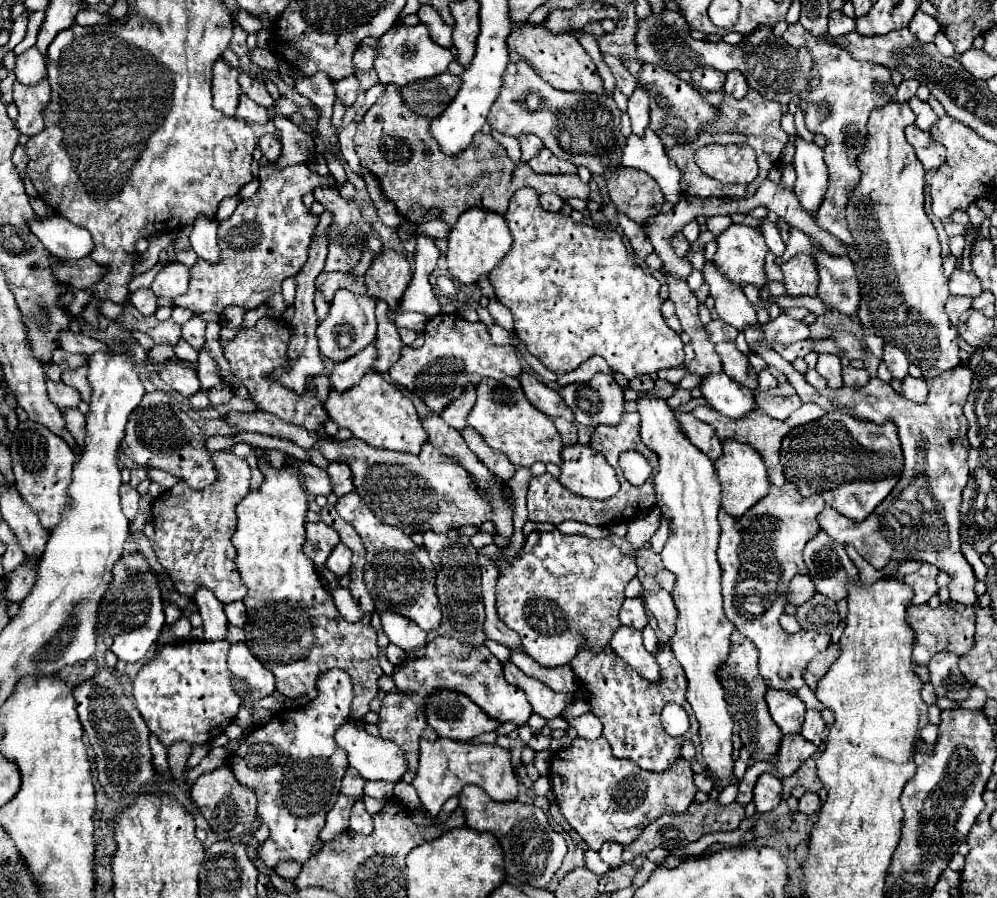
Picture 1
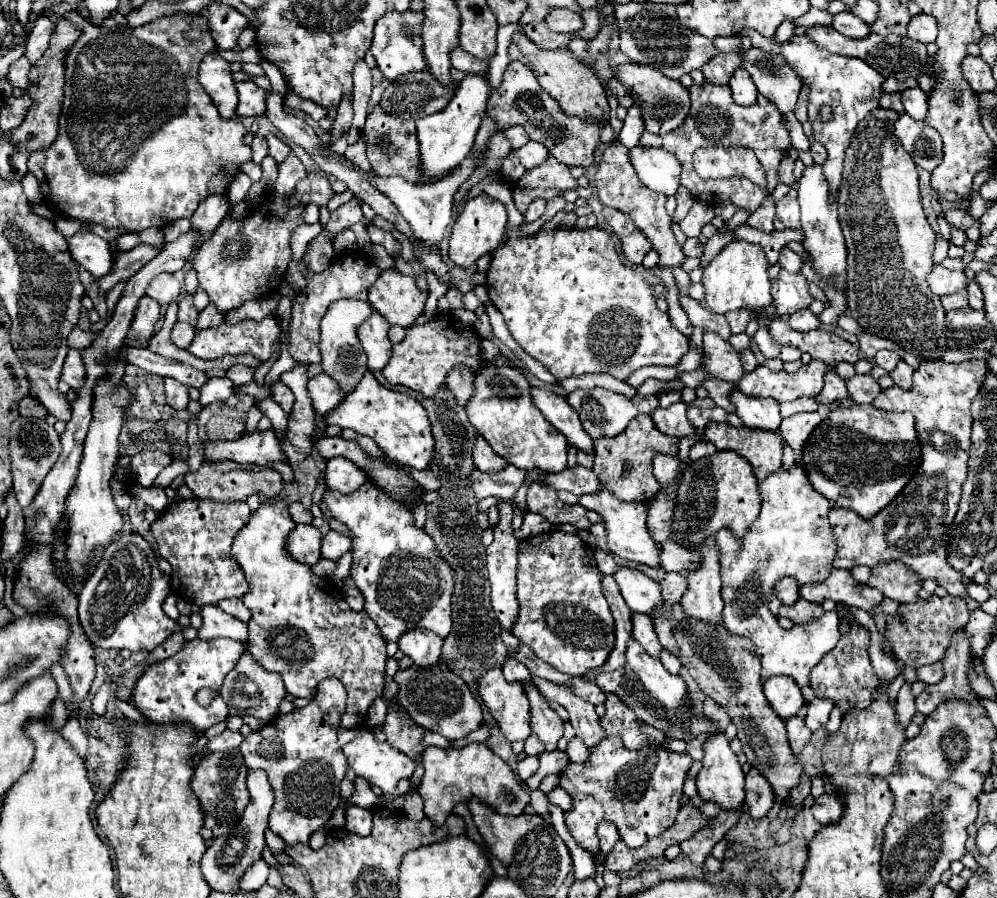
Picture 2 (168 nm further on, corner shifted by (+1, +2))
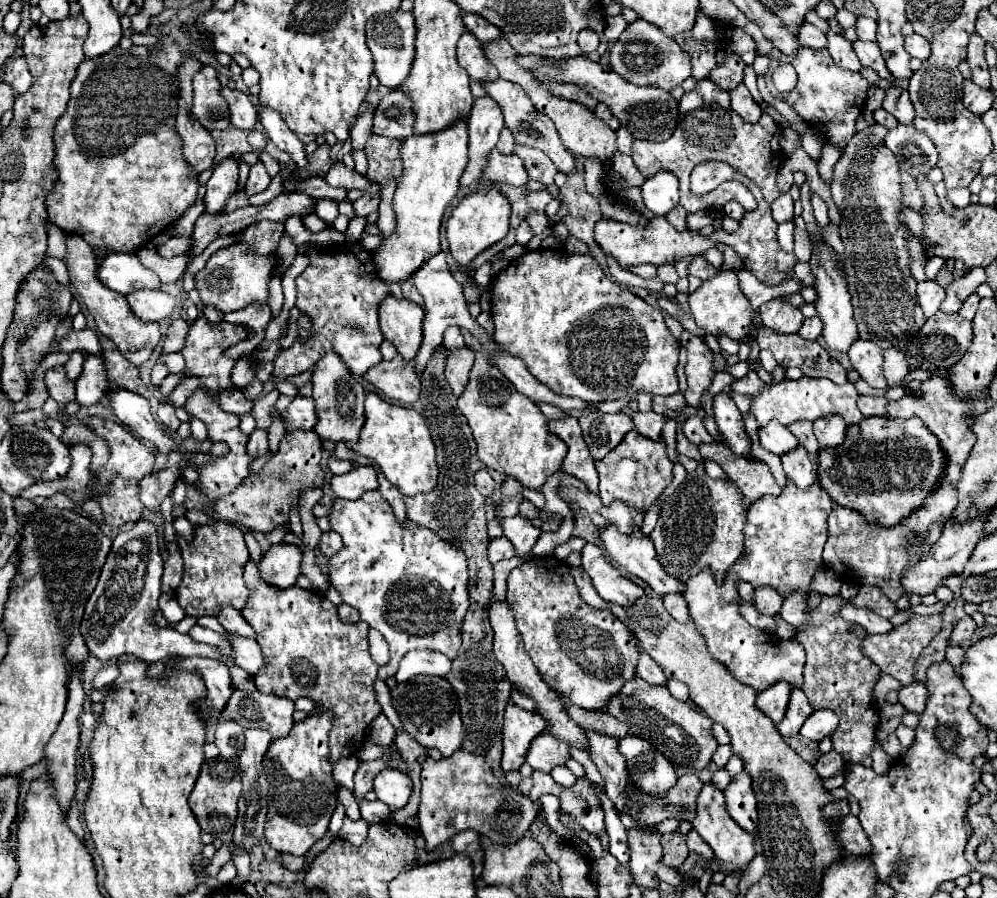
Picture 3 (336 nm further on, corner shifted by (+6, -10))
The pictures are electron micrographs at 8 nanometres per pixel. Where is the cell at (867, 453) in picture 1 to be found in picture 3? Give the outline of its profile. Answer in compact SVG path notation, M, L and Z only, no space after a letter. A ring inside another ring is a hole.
M865 418L855 428L847 428L847 440L835 452L819 454L819 482L821 488L829 492L829 496L847 508L861 512L869 522L879 522L883 526L897 526L909 514L923 506L925 498L939 486L945 476L947 458L941 442L933 436L933 432L919 420L893 420L893 418Z

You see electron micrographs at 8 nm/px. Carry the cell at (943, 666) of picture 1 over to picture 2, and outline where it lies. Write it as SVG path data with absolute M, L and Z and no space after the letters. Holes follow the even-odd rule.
M934 662L934 664L918 668L918 680L926 682L926 684L936 684L942 678L944 678L944 666L942 666L942 662Z

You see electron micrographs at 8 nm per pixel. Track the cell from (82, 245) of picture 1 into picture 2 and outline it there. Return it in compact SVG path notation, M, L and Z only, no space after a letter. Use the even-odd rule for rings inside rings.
M76 232L66 238L68 250L74 262L86 268L92 276L104 276L108 268L112 268L112 252L110 244L92 232Z

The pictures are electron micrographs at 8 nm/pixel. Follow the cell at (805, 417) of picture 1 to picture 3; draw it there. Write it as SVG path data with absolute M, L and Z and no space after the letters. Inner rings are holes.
M795 448L795 452L787 452L781 456L783 462L783 470L787 474L789 480L795 482L797 488L807 490L815 484L817 480L817 472L815 472L815 464L811 462L809 454L805 452L805 448Z

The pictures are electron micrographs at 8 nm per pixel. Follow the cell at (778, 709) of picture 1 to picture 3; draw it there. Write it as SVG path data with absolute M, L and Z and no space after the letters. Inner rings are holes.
M779 680L771 688L765 688L763 692L757 694L755 706L765 716L769 716L775 724L779 724L783 720L783 716L785 716L789 694L791 694L791 684L787 684L785 680Z

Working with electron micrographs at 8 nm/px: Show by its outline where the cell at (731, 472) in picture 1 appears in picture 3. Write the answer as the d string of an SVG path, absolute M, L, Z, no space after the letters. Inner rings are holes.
M685 458L681 464L687 470L687 478L663 504L657 526L649 538L655 544L657 560L669 576L687 582L703 568L711 568L713 578L721 584L727 570L743 552L743 526L747 512L735 484L709 478L701 462Z

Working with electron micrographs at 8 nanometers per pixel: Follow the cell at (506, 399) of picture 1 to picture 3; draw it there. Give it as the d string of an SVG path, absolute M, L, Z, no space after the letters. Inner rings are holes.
M475 352L475 364L465 392L457 398L457 408L467 418L477 442L477 456L487 468L511 476L531 490L539 490L551 474L561 470L567 444L549 432L547 416L527 396L515 392L515 386L489 364L483 352Z

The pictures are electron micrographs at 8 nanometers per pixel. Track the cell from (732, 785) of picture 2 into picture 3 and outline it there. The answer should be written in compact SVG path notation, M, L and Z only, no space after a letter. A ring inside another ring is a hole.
M711 782L703 784L703 790L701 790L701 794L699 794L699 800L697 800L697 818L695 818L693 828L695 828L695 830L699 832L699 836L713 848L713 852L715 852L717 858L719 858L721 862L731 862L731 864L735 864L735 870L745 868L745 866L757 856L753 834L745 832L739 824L735 824L735 820L731 820L731 816L729 816L727 810L725 810L723 792L717 790Z

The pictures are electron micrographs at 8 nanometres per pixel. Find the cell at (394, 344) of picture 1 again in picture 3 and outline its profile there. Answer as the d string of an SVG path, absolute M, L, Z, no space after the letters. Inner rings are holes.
M343 242L335 248L311 248L307 252L309 266L297 276L297 308L315 316L315 336L307 344L295 342L275 358L273 374L287 378L309 370L327 352L337 352L355 376L363 376L373 364L381 362L379 344L383 332L379 328L379 304L387 298L389 286L375 276L371 252L359 242Z

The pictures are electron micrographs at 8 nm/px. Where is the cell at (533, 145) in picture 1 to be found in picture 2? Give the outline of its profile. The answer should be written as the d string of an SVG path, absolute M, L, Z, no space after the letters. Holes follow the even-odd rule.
M514 126L514 128L506 130L504 134L506 134L506 138L510 140L510 144L512 144L514 150L516 150L516 148L522 148L524 144L530 142L530 138L528 138L528 134L526 134L526 130L524 130L522 126Z

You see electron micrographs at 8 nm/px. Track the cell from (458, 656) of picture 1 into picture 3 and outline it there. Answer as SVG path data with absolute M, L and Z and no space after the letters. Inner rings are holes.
M509 704L503 724L503 770L519 770L531 742L545 730L547 726L539 716L535 716L535 712Z

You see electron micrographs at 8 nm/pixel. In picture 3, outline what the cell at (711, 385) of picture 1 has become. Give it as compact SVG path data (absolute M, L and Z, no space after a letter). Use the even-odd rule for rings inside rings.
M767 424L767 428L759 428L759 442L765 450L777 456L799 446L799 440L787 428L779 428L779 424Z

